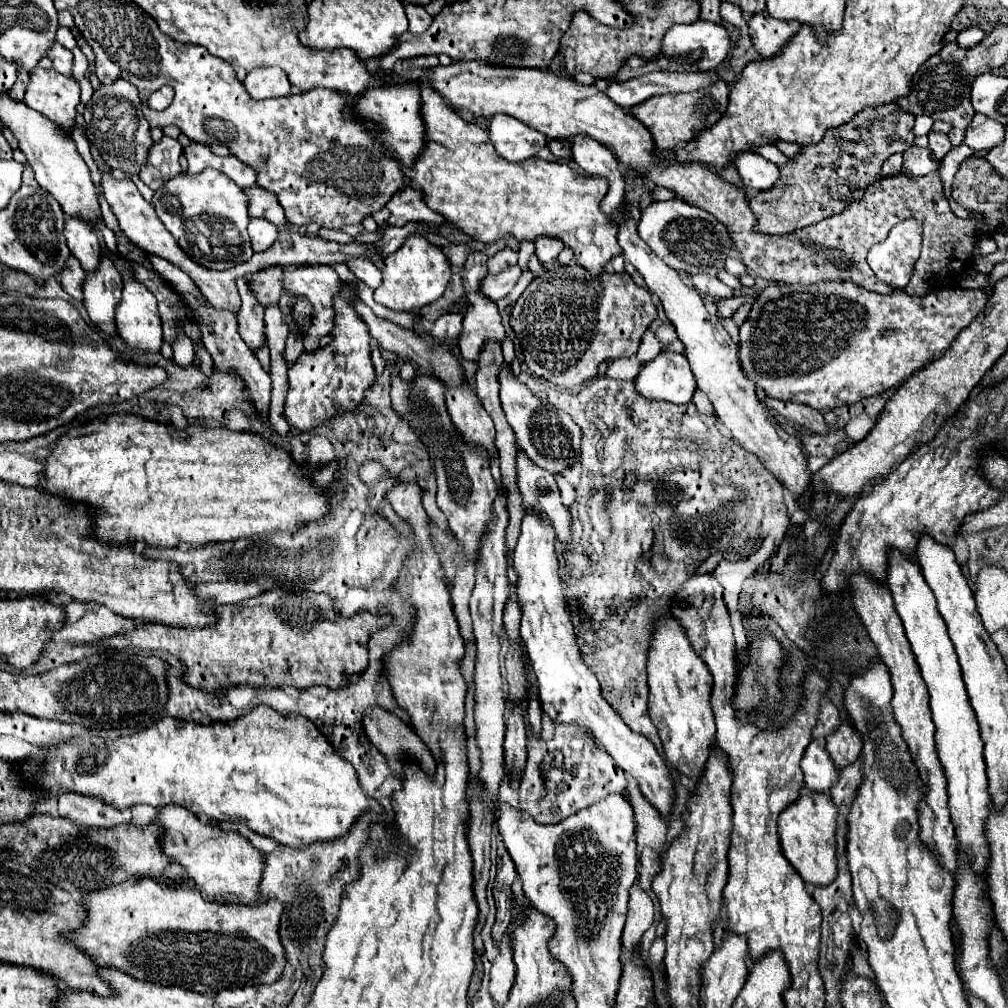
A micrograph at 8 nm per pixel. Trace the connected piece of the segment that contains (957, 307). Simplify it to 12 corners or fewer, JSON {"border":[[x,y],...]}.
{"border":[[770,284],[738,360],[820,410],[948,350],[986,290]]}

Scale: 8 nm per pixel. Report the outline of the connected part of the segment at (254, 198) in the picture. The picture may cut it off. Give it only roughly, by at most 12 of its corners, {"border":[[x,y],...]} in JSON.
{"border":[[260,186],[246,188],[250,216],[286,224],[284,210],[272,192]]}

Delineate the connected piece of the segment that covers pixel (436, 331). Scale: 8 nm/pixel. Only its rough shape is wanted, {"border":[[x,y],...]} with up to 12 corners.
{"border":[[442,314],[428,326],[436,340],[456,338],[462,328],[462,314]]}

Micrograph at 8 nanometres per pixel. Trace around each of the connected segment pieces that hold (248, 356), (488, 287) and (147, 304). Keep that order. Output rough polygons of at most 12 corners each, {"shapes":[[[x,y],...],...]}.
{"shapes":[[[180,292],[200,320],[202,344],[218,370],[244,378],[262,416],[270,376],[236,330],[232,312],[216,312]],[[518,264],[488,274],[480,290],[498,302],[516,286],[522,268]],[[126,272],[116,306],[118,334],[160,352],[156,298]]]}

